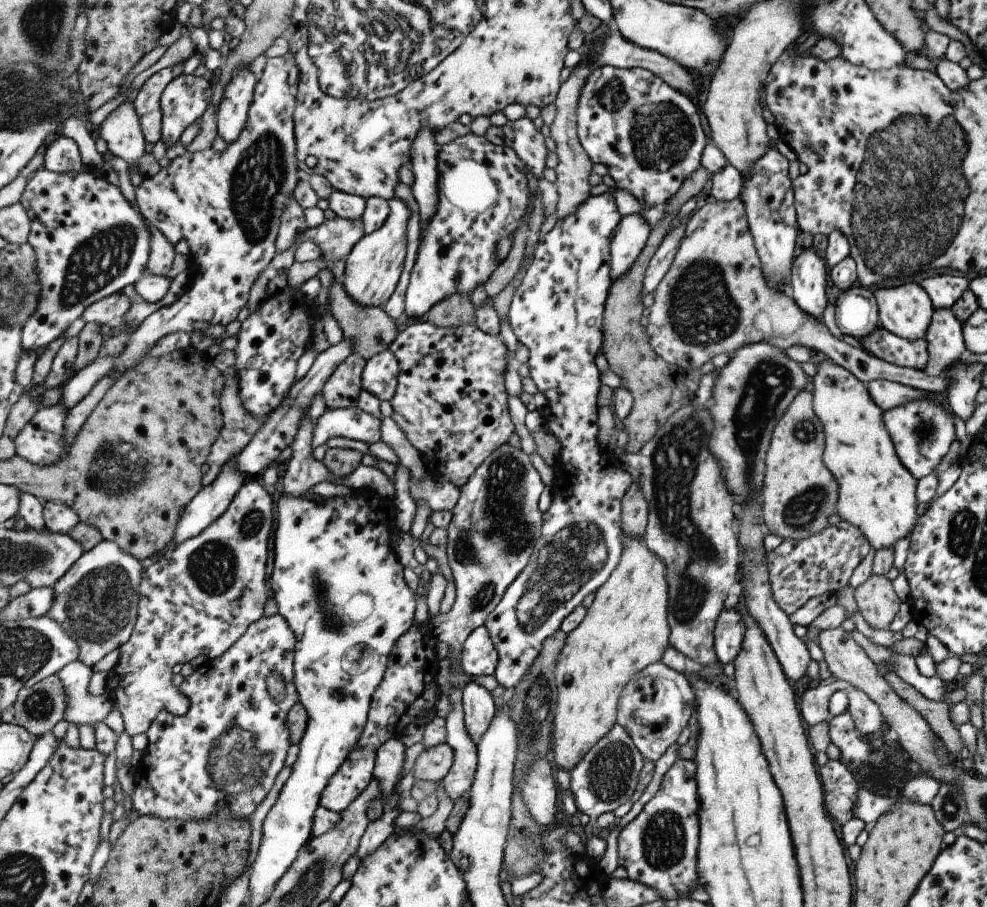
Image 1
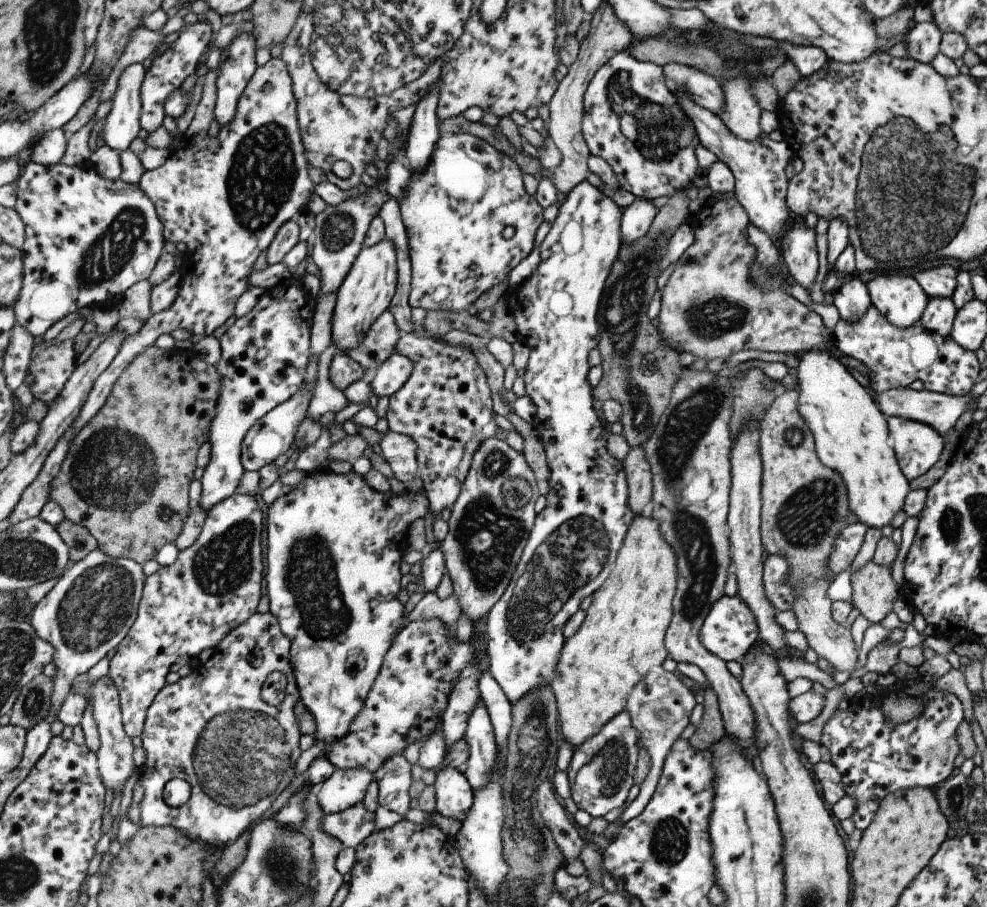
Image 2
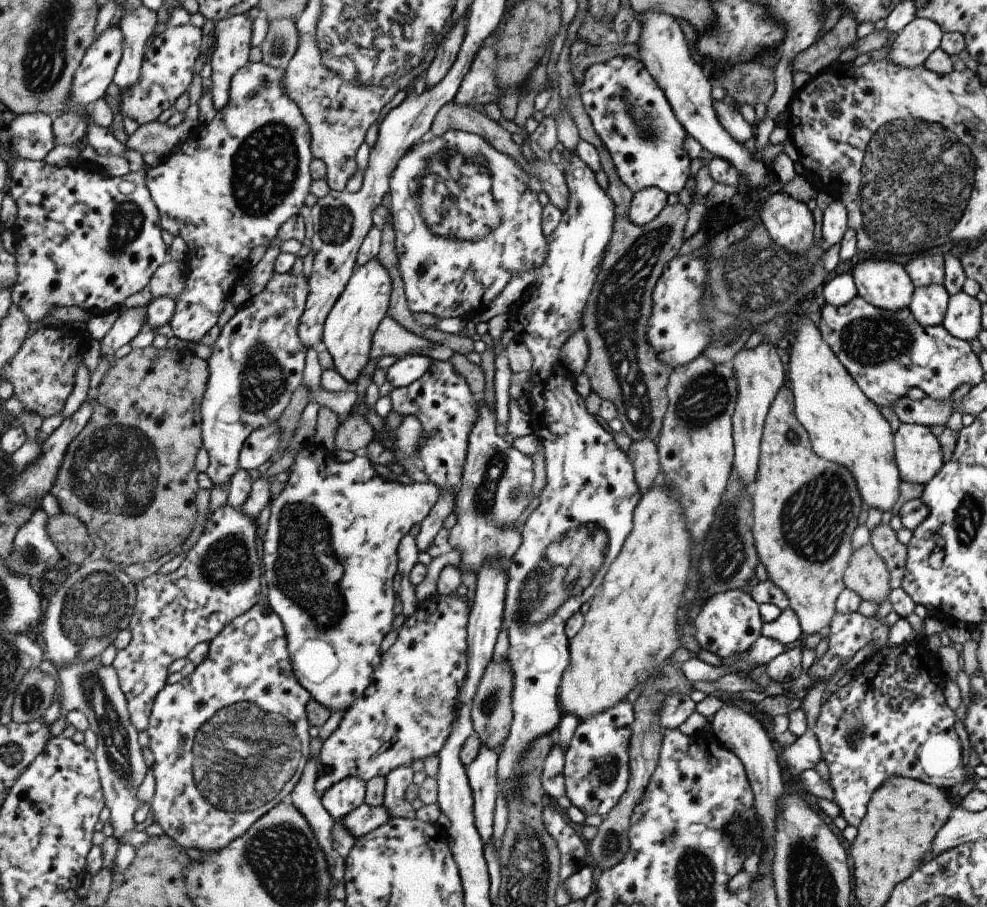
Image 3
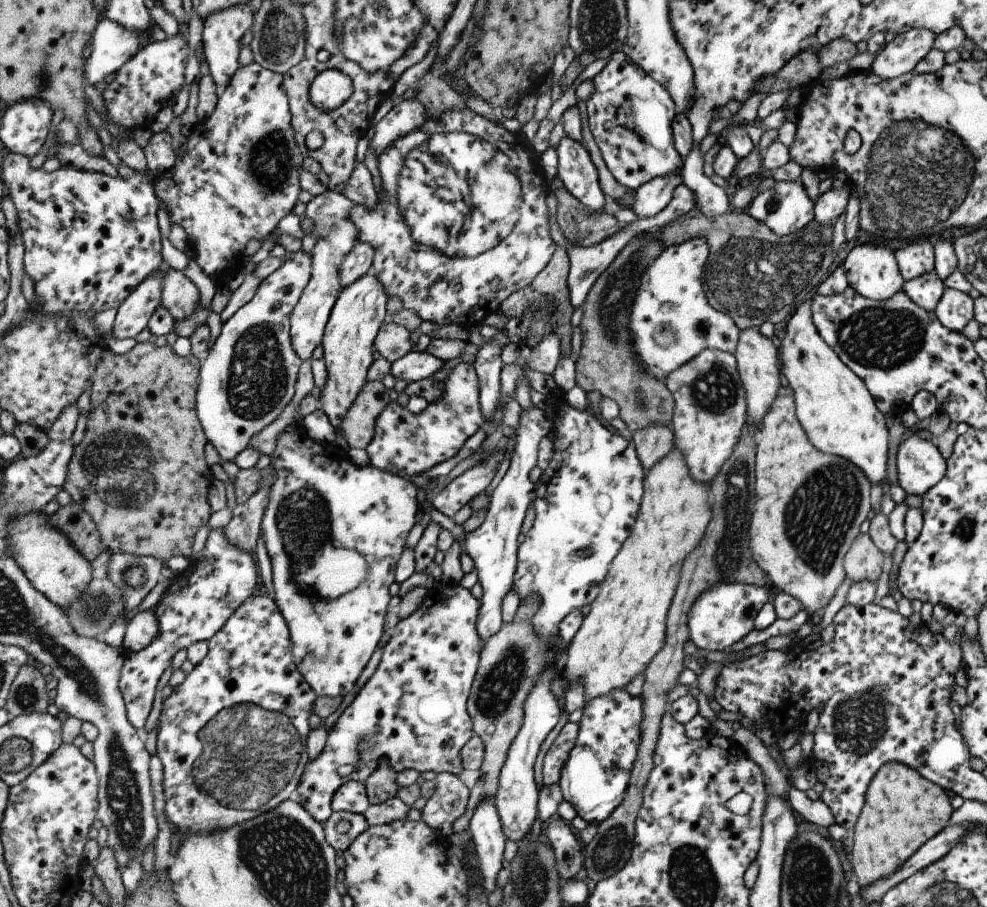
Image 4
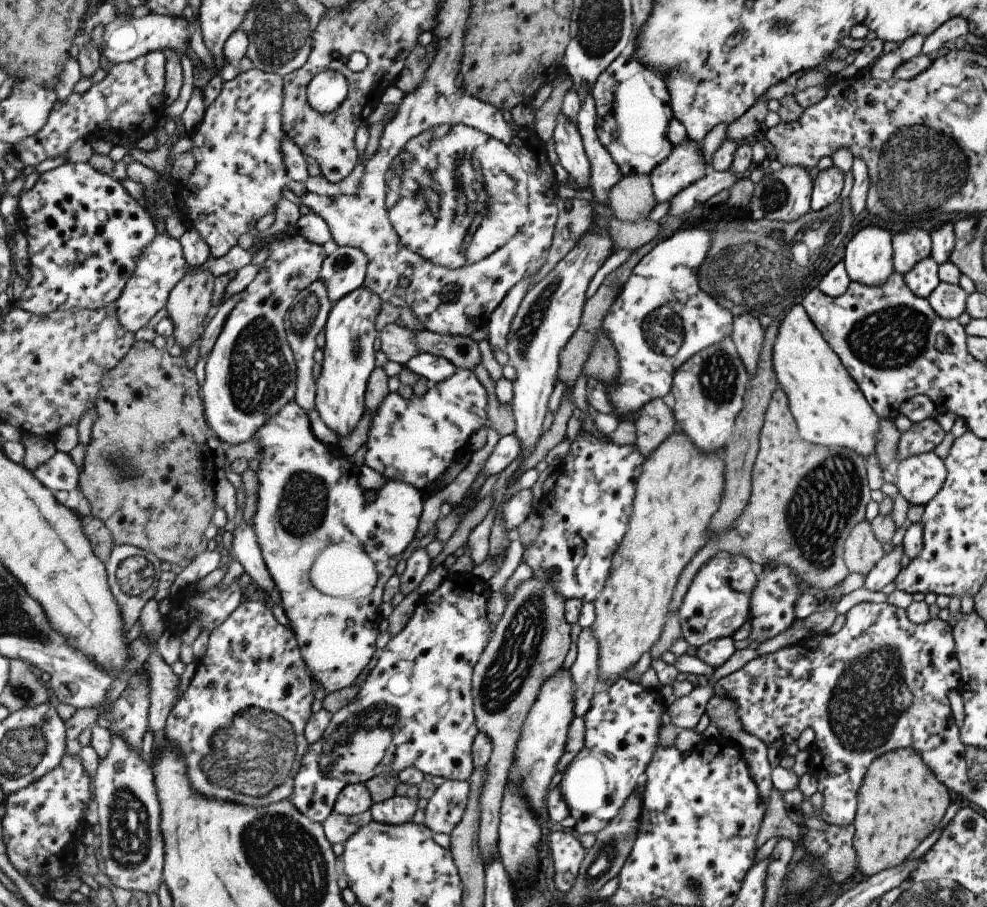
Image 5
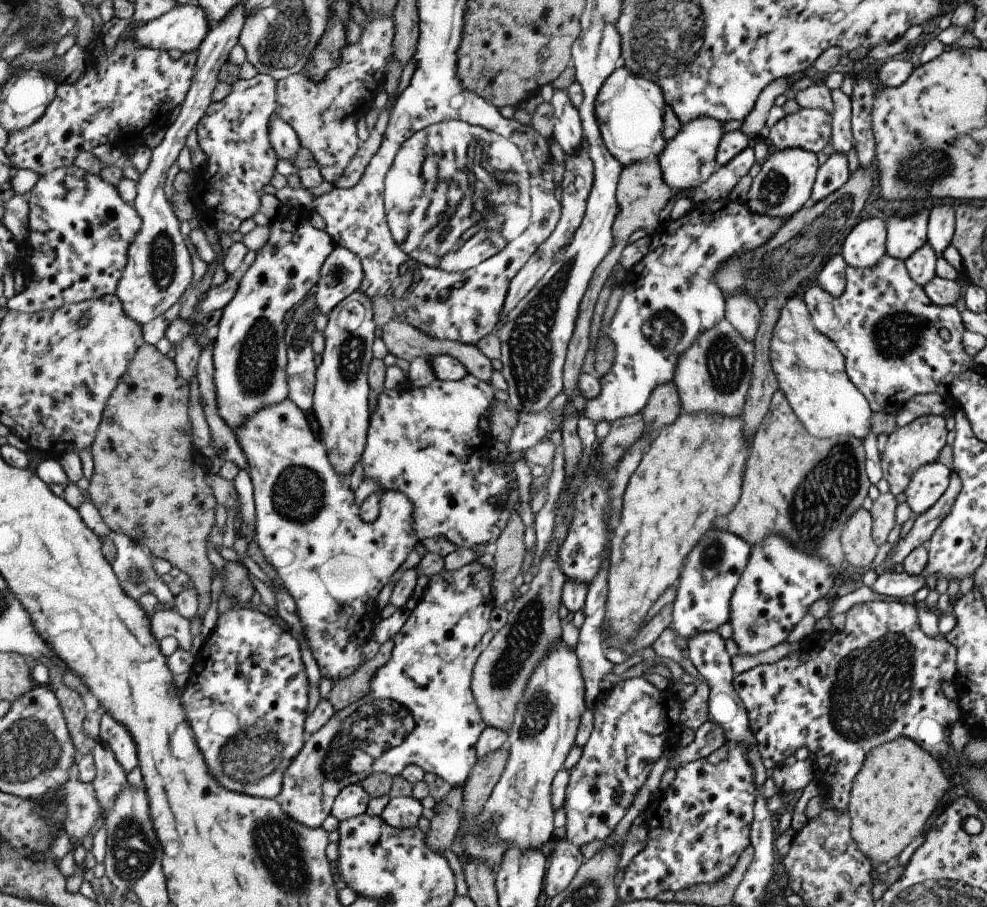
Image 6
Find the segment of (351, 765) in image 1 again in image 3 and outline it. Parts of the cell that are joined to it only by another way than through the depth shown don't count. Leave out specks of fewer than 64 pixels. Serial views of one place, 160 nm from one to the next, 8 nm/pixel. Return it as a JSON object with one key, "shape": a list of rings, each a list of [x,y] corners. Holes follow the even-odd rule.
{"shape":[[[354,775],[344,778],[322,796],[322,803],[334,819],[345,818],[366,803],[366,781]]]}

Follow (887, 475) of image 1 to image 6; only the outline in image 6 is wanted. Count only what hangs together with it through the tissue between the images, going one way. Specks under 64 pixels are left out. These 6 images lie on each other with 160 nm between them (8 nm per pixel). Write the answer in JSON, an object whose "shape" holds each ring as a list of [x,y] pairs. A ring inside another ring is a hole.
{"shape":[[[801,297],[787,298],[780,308],[769,343],[769,356],[778,389],[807,434],[834,441],[847,435],[862,440],[869,432],[871,410],[866,398],[847,378],[844,358],[835,343],[813,326]]]}

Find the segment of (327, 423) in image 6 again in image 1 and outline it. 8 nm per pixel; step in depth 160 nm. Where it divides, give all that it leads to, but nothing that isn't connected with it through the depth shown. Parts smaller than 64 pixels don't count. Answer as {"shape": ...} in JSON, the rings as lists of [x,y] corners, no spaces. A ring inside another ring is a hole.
{"shape":[[[393,197],[389,202],[389,218],[382,229],[366,234],[346,258],[345,290],[355,302],[366,307],[383,307],[394,296],[402,278],[408,253],[408,224],[411,211],[408,204]]]}

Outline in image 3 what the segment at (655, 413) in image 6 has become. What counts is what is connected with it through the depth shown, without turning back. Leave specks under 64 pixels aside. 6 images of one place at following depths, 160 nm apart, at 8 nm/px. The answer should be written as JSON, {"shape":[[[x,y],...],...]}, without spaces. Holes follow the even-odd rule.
{"shape":[[[651,439],[631,441],[626,455],[634,470],[635,484],[644,493],[659,478],[660,464],[656,444]]]}

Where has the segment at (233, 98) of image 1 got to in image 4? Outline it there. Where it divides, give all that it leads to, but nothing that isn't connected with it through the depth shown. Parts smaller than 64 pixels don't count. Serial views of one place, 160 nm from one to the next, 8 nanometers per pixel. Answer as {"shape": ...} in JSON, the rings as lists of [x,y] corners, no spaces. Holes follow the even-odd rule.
{"shape":[[[243,3],[228,9],[211,13],[203,20],[203,33],[201,46],[205,54],[205,60],[210,68],[211,76],[217,83],[218,92],[221,94],[229,86],[234,74],[241,68],[239,64],[239,54],[241,54],[241,39],[246,32],[252,30],[254,25],[253,8],[251,4]]]}

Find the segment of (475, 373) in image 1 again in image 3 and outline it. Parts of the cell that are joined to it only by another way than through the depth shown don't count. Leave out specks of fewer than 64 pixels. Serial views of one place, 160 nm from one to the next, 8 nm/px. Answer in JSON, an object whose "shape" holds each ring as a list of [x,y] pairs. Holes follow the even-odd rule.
{"shape":[[[434,360],[427,374],[411,386],[394,387],[389,396],[393,409],[401,416],[417,415],[421,419],[425,442],[419,450],[420,465],[429,475],[430,482],[442,488],[439,502],[420,524],[420,531],[416,536],[420,552],[425,552],[434,544],[445,520],[455,513],[456,496],[463,481],[464,466],[468,457],[469,436],[478,419],[480,395],[471,394],[467,380],[455,372],[451,362]]]}

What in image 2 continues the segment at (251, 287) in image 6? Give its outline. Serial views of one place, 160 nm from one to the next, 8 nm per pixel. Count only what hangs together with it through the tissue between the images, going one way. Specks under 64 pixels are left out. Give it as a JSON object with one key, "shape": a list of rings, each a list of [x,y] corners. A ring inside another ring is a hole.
{"shape":[[[285,279],[275,288],[269,288],[258,303],[244,316],[239,317],[220,337],[222,357],[217,368],[222,374],[223,386],[218,398],[215,418],[211,423],[209,442],[212,444],[210,464],[201,477],[202,505],[208,512],[238,492],[243,475],[247,472],[242,461],[242,446],[251,427],[258,424],[274,408],[290,400],[303,386],[310,366],[311,324],[316,315],[317,298],[313,297],[297,279]]]}

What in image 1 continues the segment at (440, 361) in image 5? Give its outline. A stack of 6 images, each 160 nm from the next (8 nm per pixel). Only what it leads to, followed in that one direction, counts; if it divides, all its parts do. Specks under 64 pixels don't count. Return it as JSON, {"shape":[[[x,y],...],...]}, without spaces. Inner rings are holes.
{"shape":[[[387,349],[367,361],[362,383],[371,394],[390,401],[395,396],[400,374],[399,359],[393,351]]]}

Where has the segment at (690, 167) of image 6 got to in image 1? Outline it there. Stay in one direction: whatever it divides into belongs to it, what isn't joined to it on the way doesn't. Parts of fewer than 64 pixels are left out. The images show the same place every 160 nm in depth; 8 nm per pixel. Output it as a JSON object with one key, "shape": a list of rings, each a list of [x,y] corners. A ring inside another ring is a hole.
{"shape":[[[641,212],[625,215],[610,240],[612,280],[618,279],[633,264],[647,240],[650,228]]]}

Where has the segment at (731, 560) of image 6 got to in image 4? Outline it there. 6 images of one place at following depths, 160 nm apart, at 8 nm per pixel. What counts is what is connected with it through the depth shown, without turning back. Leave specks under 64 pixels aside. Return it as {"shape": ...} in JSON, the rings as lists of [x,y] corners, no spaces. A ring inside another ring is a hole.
{"shape":[[[721,581],[712,584],[707,590],[700,592],[689,607],[686,625],[688,639],[701,650],[726,650],[753,626],[755,615],[765,602],[770,600],[767,595],[768,587],[758,587],[745,583]]]}

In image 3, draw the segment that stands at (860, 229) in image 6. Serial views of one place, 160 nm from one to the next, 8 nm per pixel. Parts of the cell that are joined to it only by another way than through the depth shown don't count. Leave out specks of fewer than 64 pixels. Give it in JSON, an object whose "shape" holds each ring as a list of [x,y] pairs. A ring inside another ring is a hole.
{"shape":[[[863,259],[853,266],[850,275],[857,295],[888,311],[907,307],[915,288],[903,267],[889,260]]]}

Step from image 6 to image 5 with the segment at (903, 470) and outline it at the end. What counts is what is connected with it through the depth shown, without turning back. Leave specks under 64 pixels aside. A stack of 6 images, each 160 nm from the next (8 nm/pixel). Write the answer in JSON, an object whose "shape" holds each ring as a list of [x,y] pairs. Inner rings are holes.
{"shape":[[[926,418],[921,422],[912,423],[905,432],[900,433],[894,463],[913,455],[932,451],[944,436],[945,433],[935,418]]]}

